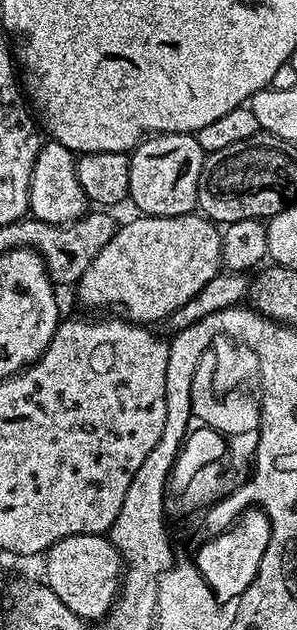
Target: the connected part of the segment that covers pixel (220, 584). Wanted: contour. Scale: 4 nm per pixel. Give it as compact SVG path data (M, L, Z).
M252 508L247 512L248 524L236 524L222 534L205 539L194 554L200 577L207 580L221 604L229 604L243 597L246 588L256 579L258 564L262 564L262 556L267 552L271 540L272 531L268 529L269 520L265 518L263 509Z

